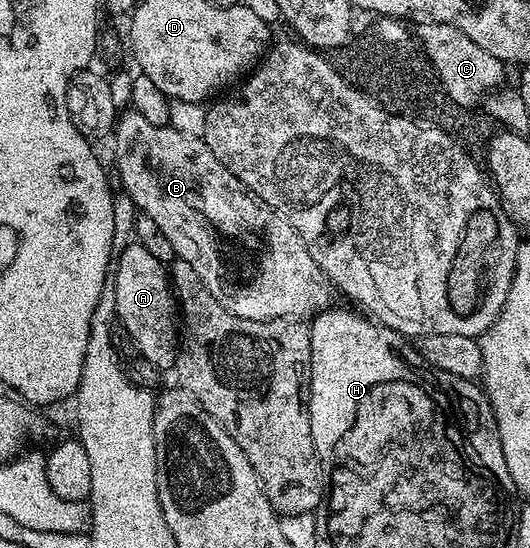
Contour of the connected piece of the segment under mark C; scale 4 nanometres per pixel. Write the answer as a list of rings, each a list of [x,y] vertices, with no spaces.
[[[442,22],[430,25],[429,46],[427,57],[437,72],[437,76],[449,84],[452,95],[450,103],[462,108],[468,108],[482,101],[485,95],[498,89],[505,78],[506,63],[499,61],[491,52],[483,52],[471,36],[467,36],[459,28]]]

